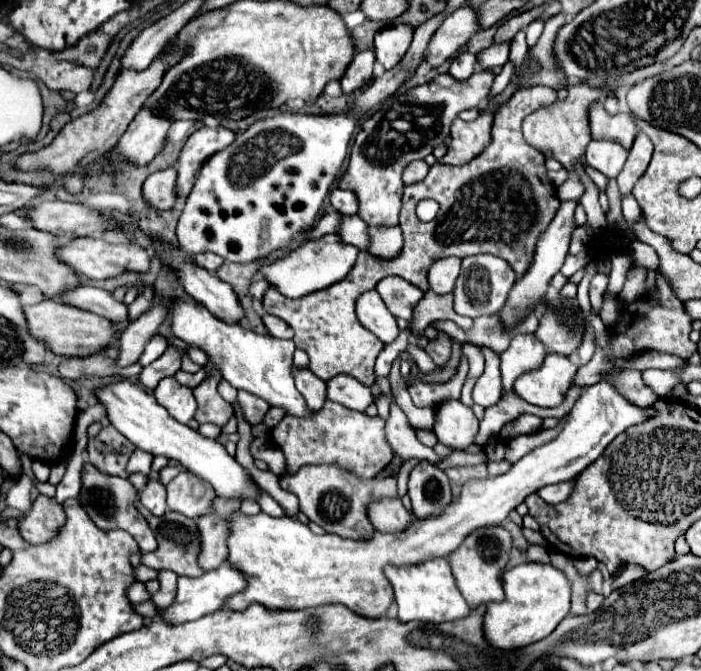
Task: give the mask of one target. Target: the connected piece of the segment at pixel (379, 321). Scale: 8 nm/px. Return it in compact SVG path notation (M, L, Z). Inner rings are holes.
M367 291L357 299L357 317L365 329L375 333L383 343L393 343L399 335L395 317L385 309L377 291Z

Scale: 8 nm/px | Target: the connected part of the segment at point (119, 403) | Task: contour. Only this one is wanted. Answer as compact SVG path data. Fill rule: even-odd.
M123 379L123 381L115 381L115 383L95 389L95 397L105 407L109 423L139 449L149 451L153 455L165 455L183 463L197 477L211 483L219 497L241 497L241 499L257 497L257 489L259 489L257 483L235 461L235 457L231 457L225 451L221 443L217 443L215 439L201 437L195 429L189 429L187 425L175 421L145 389Z

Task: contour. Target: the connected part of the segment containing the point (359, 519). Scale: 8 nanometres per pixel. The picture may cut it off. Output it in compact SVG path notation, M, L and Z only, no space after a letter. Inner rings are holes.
M305 465L293 475L281 475L279 485L299 497L299 509L309 517L309 521L317 523L327 533L349 539L371 537L373 527L367 519L367 505L371 501L379 497L397 497L397 479L387 477L383 481L361 481L359 477L353 477L353 473L345 473L345 469L337 469L333 465Z

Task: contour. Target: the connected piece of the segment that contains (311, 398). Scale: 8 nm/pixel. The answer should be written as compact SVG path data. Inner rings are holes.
M295 367L293 375L295 375L295 384L298 384L299 393L305 397L305 403L309 405L309 409L317 413L327 399L325 381L317 379L317 375L313 375L309 369L299 369L299 367Z

